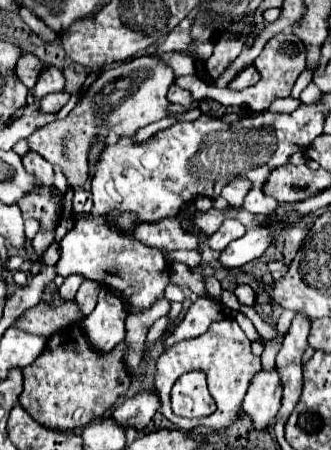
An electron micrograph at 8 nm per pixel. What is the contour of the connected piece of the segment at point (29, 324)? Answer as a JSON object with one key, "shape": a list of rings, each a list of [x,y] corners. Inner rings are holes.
{"shape":[[[66,301],[54,309],[40,303],[40,305],[24,311],[16,323],[22,331],[40,335],[40,333],[56,333],[56,331],[68,327],[68,323],[72,323],[76,319],[82,321],[82,315],[78,313],[76,301]]]}

